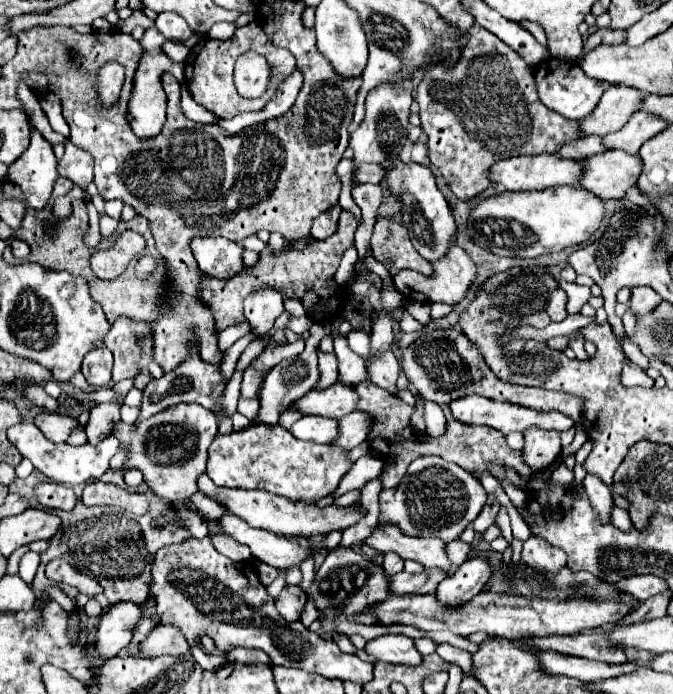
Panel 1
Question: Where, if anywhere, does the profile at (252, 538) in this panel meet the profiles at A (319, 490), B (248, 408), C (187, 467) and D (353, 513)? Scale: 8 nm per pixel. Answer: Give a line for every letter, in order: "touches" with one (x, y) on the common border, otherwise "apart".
A: apart
B: apart
C: apart
D: touches (254, 526)

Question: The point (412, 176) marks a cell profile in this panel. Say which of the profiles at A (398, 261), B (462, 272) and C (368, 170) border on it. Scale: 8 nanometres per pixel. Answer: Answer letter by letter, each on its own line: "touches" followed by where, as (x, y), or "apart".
A: touches (413, 245)
B: touches (445, 255)
C: touches (383, 175)

